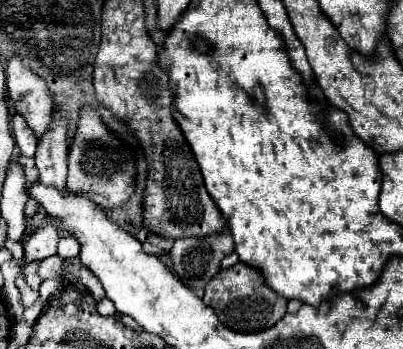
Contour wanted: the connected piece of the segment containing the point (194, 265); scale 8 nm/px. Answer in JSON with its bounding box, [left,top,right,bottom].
[171,228,235,290]

